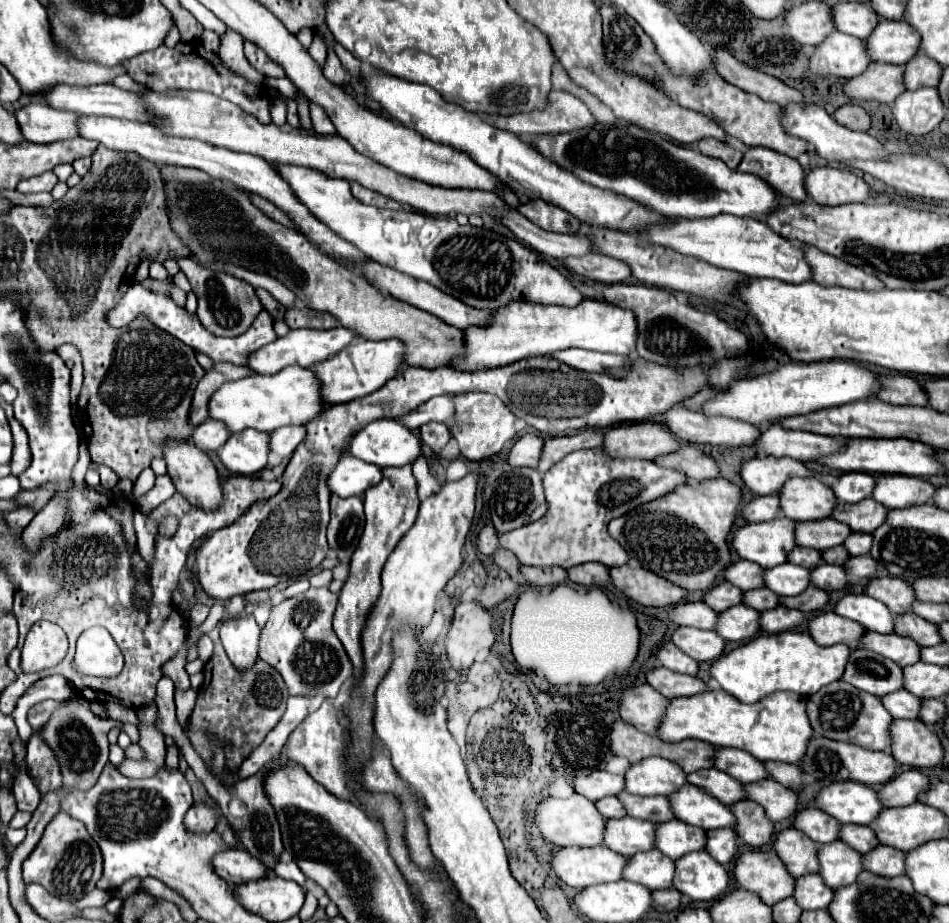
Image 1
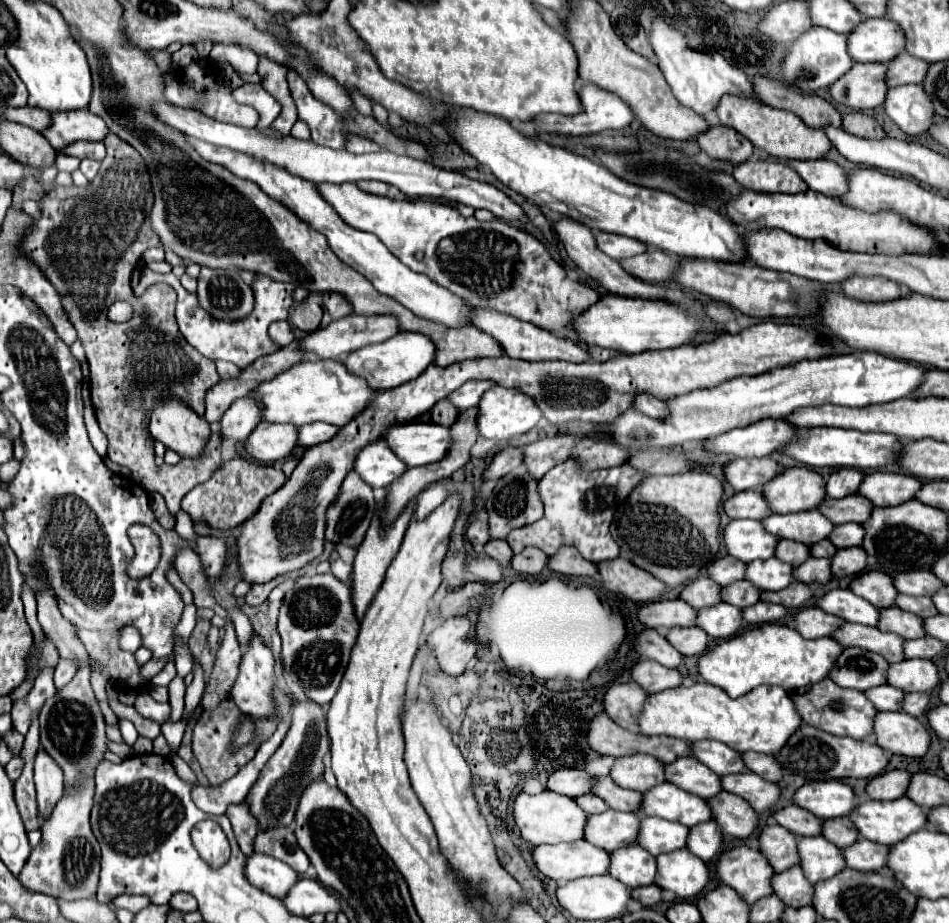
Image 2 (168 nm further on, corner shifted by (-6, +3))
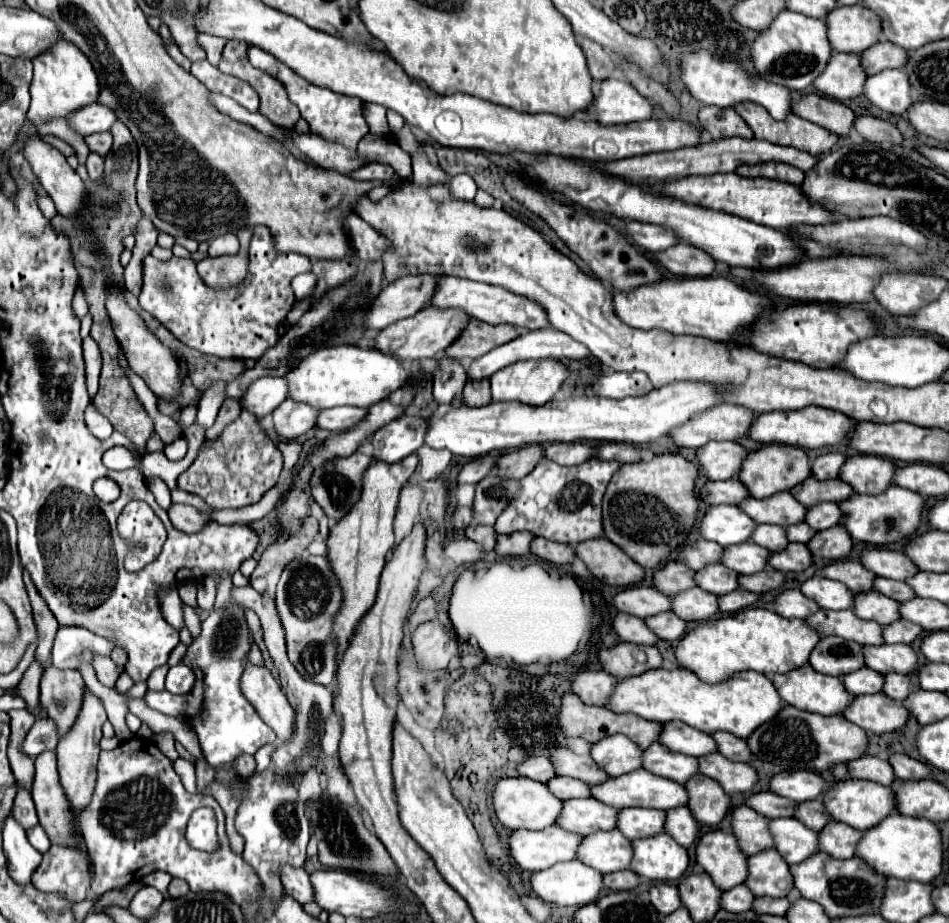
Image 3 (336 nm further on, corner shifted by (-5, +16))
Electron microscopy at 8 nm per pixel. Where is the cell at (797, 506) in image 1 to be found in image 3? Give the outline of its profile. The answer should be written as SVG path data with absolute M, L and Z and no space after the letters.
M770 444L770 446L764 446L762 450L750 452L750 460L742 464L740 480L748 486L750 496L768 498L776 492L792 490L794 486L802 484L810 476L812 476L812 466L802 448L786 448L786 444Z

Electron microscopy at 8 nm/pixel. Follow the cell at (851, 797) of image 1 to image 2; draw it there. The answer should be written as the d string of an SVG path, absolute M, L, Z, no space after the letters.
M829 779L805 783L795 791L793 803L805 811L811 811L819 819L831 819L849 815L857 805L857 799L849 785Z

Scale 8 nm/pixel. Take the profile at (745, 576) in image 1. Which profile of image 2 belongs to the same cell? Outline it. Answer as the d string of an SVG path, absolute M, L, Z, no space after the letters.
M725 555L725 557L717 557L709 567L707 567L707 575L717 581L719 585L729 585L729 583L735 583L739 579L745 579L745 563L731 557L731 555Z

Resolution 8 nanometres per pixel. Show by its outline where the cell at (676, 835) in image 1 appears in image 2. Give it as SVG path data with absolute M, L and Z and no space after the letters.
M645 817L639 825L637 845L647 849L651 855L669 853L673 849L683 849L689 829L675 821L663 821L659 817Z

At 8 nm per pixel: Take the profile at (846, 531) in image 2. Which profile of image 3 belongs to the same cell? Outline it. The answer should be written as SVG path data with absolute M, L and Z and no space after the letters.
M818 504L818 506L808 510L806 524L810 524L814 530L820 532L820 530L838 526L842 518L844 518L844 514L842 514L838 504Z

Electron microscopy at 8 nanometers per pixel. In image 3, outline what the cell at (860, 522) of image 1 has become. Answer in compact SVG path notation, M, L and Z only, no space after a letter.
M810 478L810 480L806 480L806 484L798 484L798 488L792 488L790 494L800 504L804 504L806 508L812 508L820 502L840 504L854 494L854 488L850 488L850 484L842 482L840 478L838 480L826 480L826 482Z

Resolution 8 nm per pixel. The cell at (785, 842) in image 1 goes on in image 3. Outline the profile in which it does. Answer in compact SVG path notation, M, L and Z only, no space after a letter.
M738 806L732 810L732 830L748 856L754 856L766 848L774 848L774 838L770 832L770 818L760 816L748 806Z

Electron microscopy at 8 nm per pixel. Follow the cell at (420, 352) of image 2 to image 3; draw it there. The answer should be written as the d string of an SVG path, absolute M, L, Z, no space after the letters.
M426 306L420 312L416 312L414 316L404 318L400 322L396 322L396 324L380 330L378 336L372 340L372 348L378 350L378 352L382 352L382 354L400 358L400 360L406 360L406 358L412 358L412 360L434 358L434 356L442 354L452 344L452 340L456 340L460 336L466 320L468 320L466 312L442 310L442 308Z

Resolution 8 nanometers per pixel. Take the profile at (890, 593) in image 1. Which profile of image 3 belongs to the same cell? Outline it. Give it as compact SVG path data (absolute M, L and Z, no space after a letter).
M838 560L824 568L824 576L830 580L844 582L852 592L870 592L874 590L876 574L870 572L860 560Z

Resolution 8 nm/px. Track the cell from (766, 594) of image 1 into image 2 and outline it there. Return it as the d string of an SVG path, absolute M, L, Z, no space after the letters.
M745 579L723 587L723 603L731 603L739 609L755 605L759 601L759 595L761 595L761 589L757 589L753 583Z

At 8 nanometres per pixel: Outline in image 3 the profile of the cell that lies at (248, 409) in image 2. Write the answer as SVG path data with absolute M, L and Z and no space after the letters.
M262 378L252 382L240 398L240 406L250 414L262 418L270 414L278 404L286 400L286 380L284 378Z

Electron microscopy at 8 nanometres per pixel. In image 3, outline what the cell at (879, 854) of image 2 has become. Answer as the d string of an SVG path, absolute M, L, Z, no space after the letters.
M832 820L822 832L820 832L820 844L822 852L834 856L834 858L854 858L856 846L862 838L862 832L856 828L850 828L842 822Z

